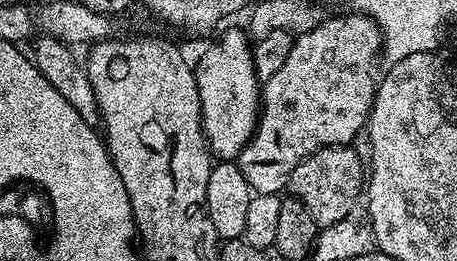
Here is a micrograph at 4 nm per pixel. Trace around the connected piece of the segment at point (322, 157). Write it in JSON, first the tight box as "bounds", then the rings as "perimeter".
{"bounds":[289,145,365,228],"perimeter":[[[350,145],[326,146],[293,168],[289,190],[305,208],[309,208],[309,216],[313,216],[320,228],[332,226],[337,220],[345,220],[345,216],[360,205],[365,194],[365,163]]]}

